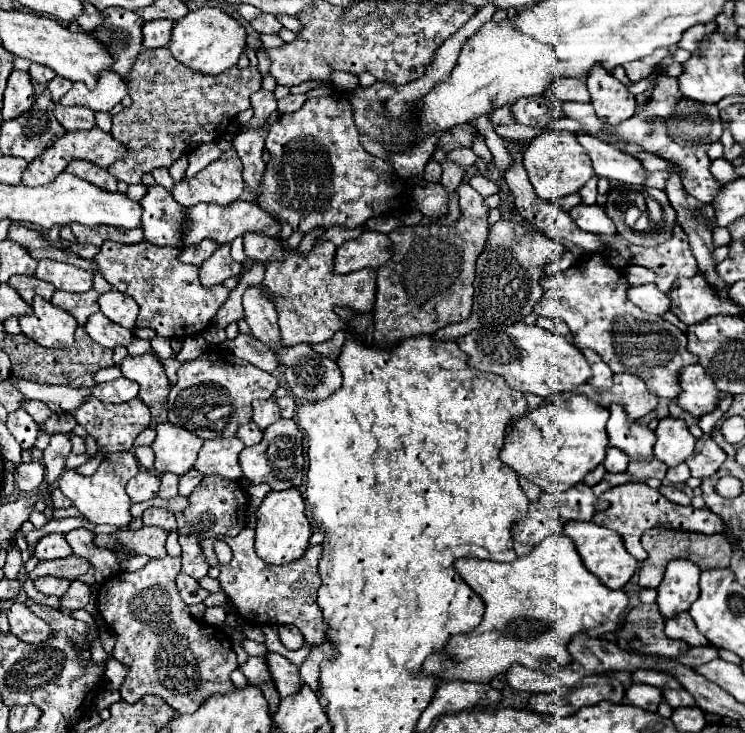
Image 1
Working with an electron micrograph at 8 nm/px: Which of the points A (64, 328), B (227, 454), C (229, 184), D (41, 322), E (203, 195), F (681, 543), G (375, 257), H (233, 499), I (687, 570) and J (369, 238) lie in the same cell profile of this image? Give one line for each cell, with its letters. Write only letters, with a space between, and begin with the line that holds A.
A D
B
C E
F
G J
H
I

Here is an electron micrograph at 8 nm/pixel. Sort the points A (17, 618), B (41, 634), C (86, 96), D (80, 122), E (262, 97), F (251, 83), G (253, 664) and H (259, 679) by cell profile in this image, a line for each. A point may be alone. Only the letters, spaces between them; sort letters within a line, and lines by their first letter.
A B
C
D
E
F
G H

